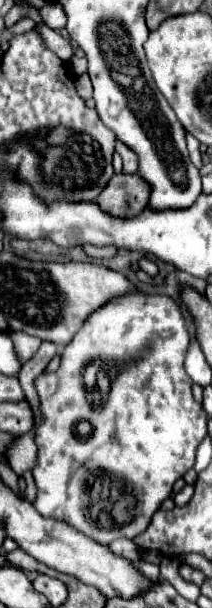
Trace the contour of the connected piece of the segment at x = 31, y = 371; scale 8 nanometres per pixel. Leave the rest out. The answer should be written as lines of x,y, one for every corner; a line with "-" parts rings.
42,341
40,349
36,351
36,355
26,361
18,373
18,381
26,393
26,401
32,405
32,411
38,413
40,405
38,405
38,395
36,395
36,387
34,387
34,381
36,377
46,369
46,365
50,363
50,359
56,355
56,345
50,343
50,341

